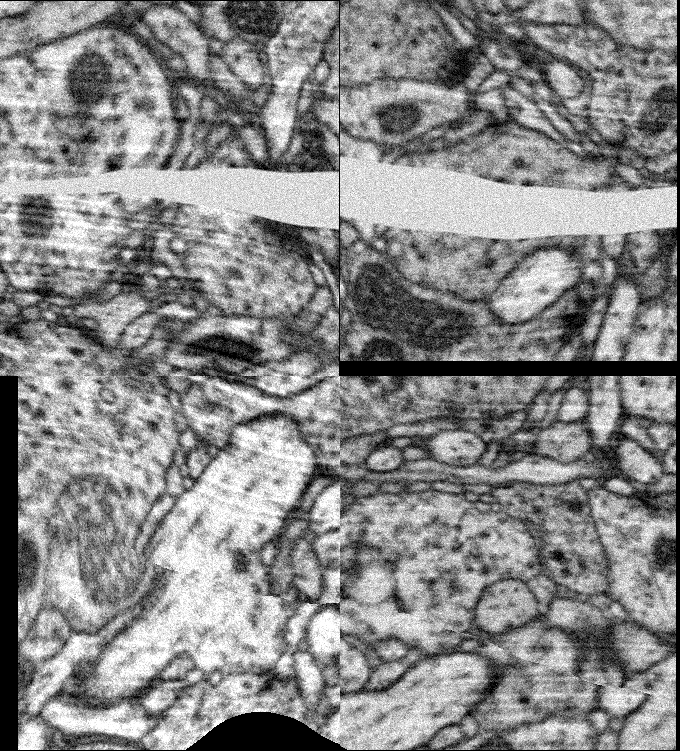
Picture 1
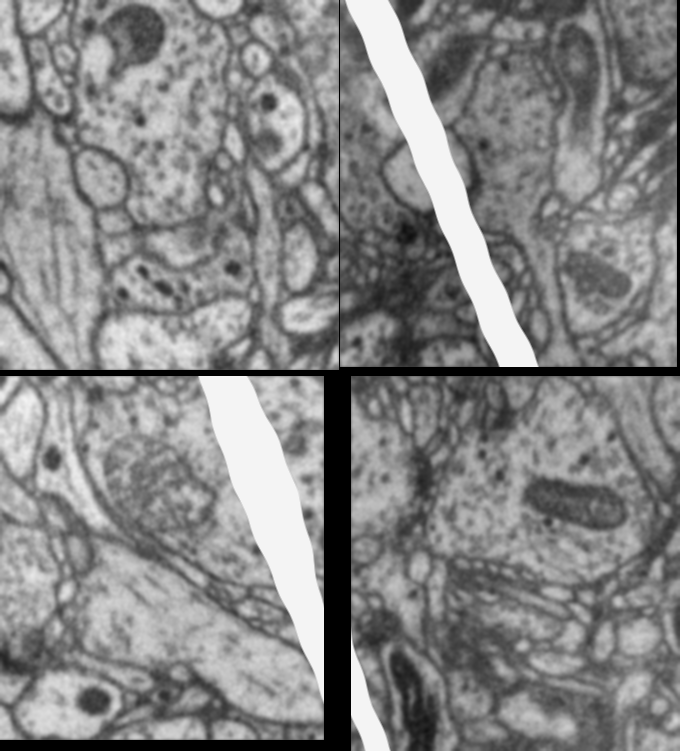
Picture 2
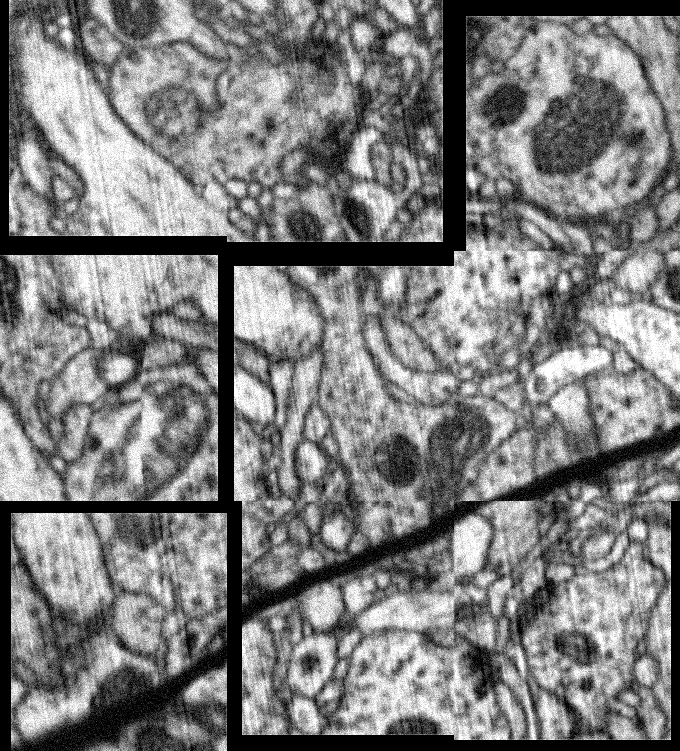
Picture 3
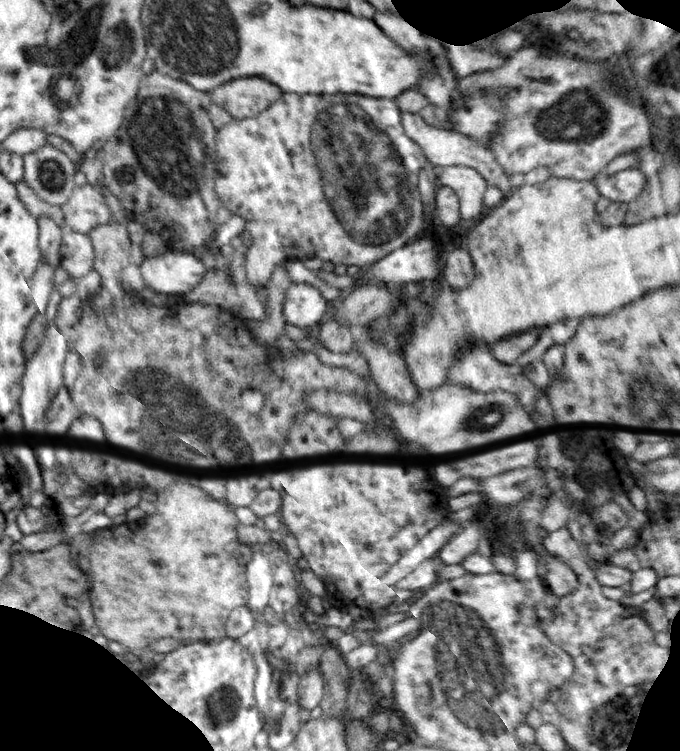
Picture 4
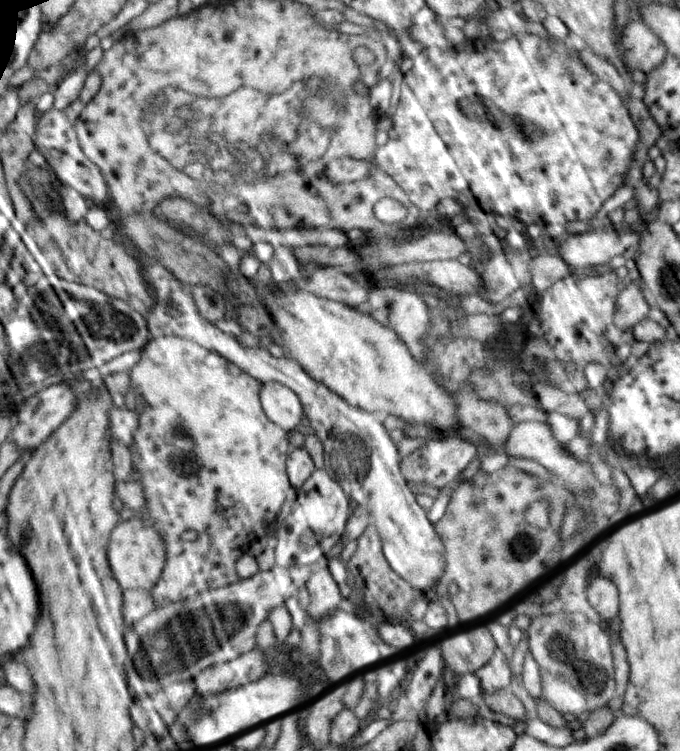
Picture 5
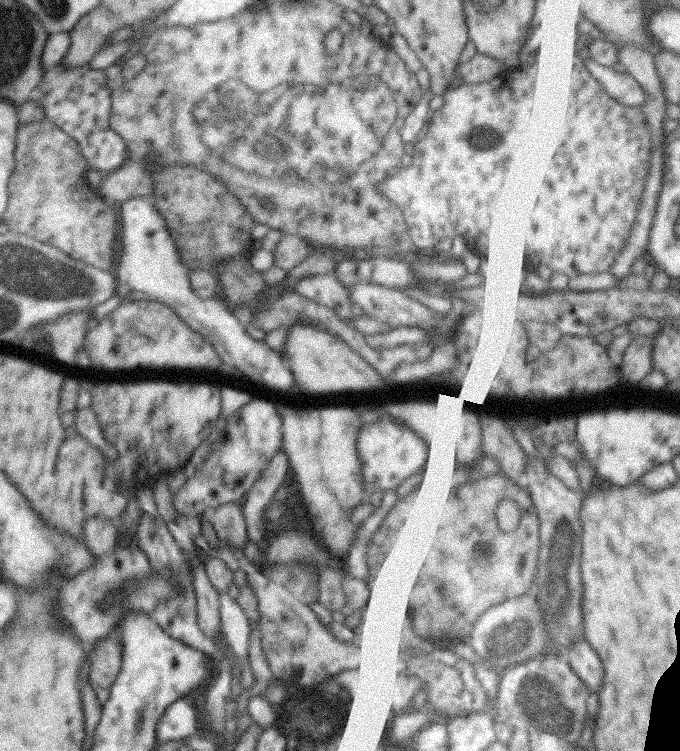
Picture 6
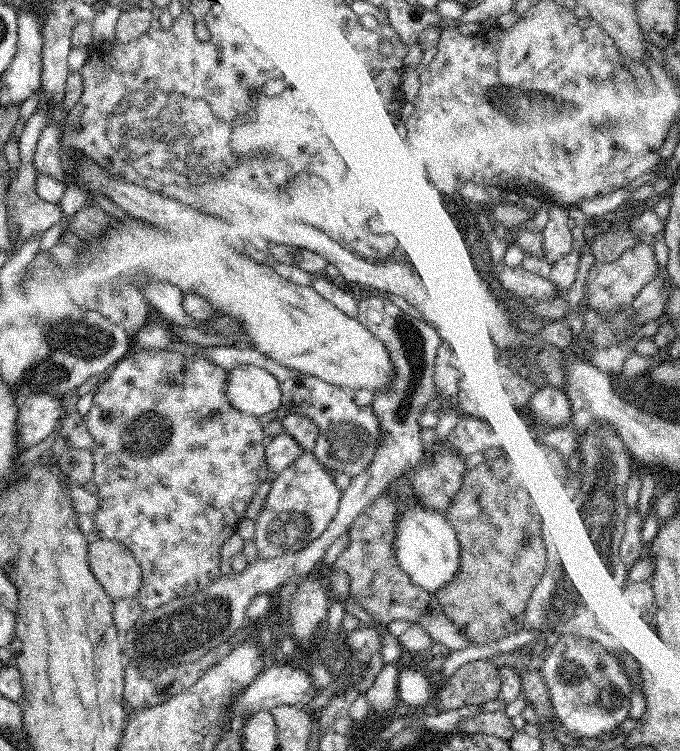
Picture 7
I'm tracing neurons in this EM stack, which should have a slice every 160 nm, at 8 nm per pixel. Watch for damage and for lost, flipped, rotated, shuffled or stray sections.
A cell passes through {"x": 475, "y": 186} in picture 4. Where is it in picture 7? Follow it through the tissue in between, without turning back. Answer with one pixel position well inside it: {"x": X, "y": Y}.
{"x": 40, "y": 415}

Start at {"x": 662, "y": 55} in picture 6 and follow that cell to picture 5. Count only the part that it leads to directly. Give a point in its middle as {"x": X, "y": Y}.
{"x": 643, "y": 51}

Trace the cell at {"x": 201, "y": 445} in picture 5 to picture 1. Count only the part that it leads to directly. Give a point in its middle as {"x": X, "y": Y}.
{"x": 448, "y": 550}

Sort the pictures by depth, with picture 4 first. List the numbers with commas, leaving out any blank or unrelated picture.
4, 3, 1, 2, 7, 5, 6

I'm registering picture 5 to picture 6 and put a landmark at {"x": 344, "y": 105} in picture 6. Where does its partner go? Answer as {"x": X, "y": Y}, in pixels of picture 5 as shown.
{"x": 304, "y": 97}

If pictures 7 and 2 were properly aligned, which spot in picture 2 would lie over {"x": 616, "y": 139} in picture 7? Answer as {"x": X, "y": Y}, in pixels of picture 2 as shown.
{"x": 600, "y": 528}

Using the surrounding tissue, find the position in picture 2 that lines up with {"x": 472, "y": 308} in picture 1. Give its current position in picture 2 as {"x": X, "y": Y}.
{"x": 452, "y": 130}

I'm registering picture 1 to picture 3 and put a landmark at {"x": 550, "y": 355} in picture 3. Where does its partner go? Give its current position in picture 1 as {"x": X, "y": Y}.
{"x": 317, "y": 149}

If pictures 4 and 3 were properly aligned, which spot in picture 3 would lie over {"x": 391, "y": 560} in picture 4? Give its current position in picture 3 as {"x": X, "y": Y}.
{"x": 510, "y": 232}

